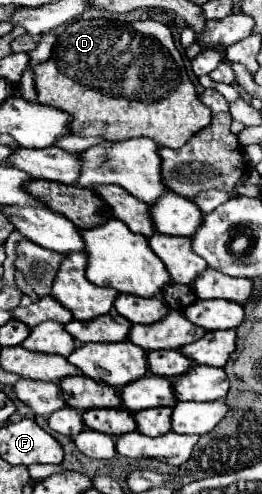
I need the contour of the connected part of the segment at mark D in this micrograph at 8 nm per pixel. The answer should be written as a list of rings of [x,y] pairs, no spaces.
[[[78,20],[74,24],[70,24],[62,34],[58,34],[54,50],[52,50],[52,58],[40,66],[36,66],[36,90],[38,90],[38,102],[40,104],[48,104],[54,106],[58,110],[68,112],[74,120],[72,120],[72,130],[78,136],[102,136],[106,140],[130,140],[130,138],[152,138],[158,146],[166,146],[166,148],[182,148],[190,136],[194,136],[198,130],[206,128],[212,122],[212,110],[202,104],[188,72],[184,66],[184,54],[176,48],[172,32],[168,26],[154,22],[154,20],[142,20],[142,22],[110,22],[110,20]]]

